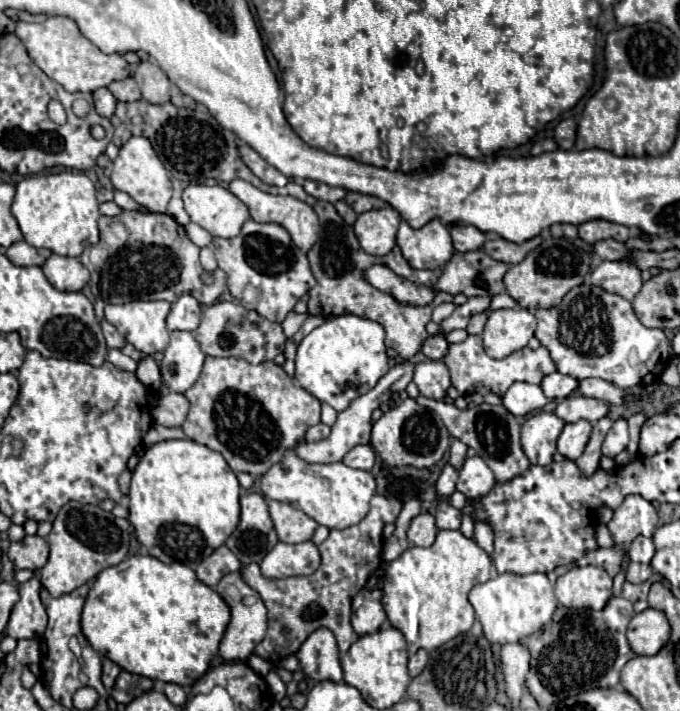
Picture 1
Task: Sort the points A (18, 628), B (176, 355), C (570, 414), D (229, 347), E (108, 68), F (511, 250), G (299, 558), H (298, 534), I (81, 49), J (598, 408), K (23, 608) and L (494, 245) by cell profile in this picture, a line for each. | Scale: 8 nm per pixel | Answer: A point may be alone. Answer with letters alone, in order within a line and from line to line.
A K
B
C J
D
E I
F L
G
H

